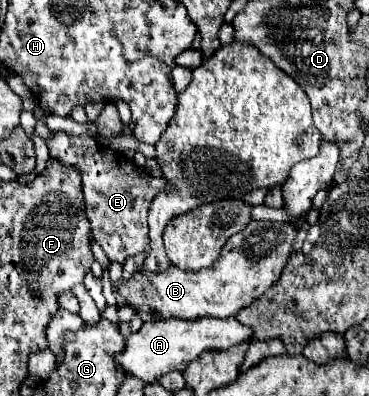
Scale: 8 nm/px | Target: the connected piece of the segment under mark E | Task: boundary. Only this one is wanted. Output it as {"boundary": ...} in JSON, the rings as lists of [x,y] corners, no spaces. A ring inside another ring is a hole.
{"boundary":[[[63,131],[55,133],[47,141],[49,153],[63,163],[69,163],[81,171],[83,193],[85,193],[85,213],[91,223],[91,237],[103,247],[109,261],[123,263],[129,255],[137,255],[149,249],[147,235],[147,211],[153,195],[161,187],[161,179],[141,171],[137,165],[119,157],[107,147],[101,147],[89,135],[67,135]]]}

